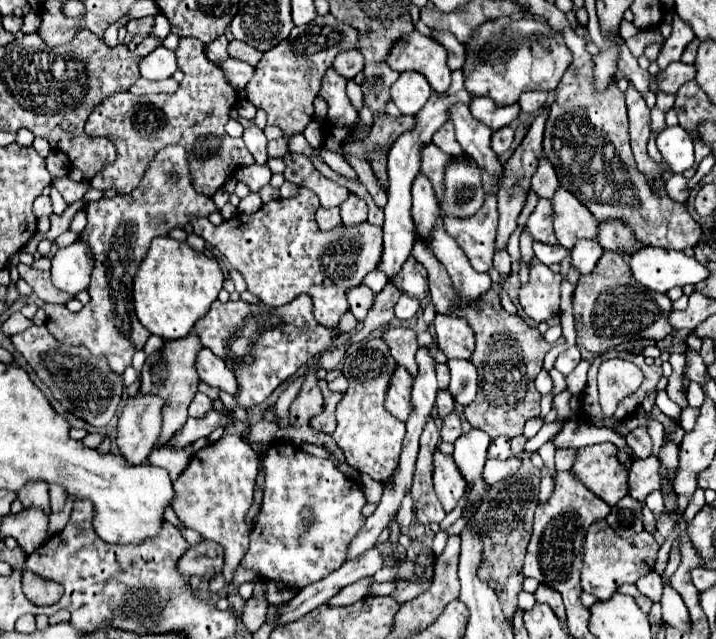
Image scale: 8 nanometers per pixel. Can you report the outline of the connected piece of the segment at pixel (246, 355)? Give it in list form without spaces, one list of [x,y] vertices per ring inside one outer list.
[[[301,294],[291,304],[279,308],[249,304],[243,300],[215,300],[211,310],[197,320],[193,332],[197,332],[205,348],[209,348],[215,356],[221,356],[229,368],[233,366],[233,372],[241,384],[241,392],[235,398],[243,408],[265,402],[281,382],[293,376],[313,356],[335,344],[333,330],[317,324],[313,318],[313,302],[307,294]]]

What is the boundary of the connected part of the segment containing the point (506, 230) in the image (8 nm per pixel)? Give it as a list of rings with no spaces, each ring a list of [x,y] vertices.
[[[549,104],[541,110],[541,114],[535,118],[535,122],[531,124],[527,136],[523,138],[521,146],[513,152],[513,156],[507,160],[505,164],[505,180],[501,182],[501,188],[499,188],[499,228],[497,228],[497,250],[503,250],[507,248],[507,242],[509,242],[509,236],[515,232],[517,228],[517,218],[523,210],[523,202],[525,202],[525,194],[529,190],[529,172],[533,172],[533,164],[537,164],[537,152],[541,152],[541,140],[543,140],[543,126],[545,126],[545,116],[549,114],[547,112]]]

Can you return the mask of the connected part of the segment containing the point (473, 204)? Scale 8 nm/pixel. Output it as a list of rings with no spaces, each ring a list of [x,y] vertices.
[[[461,154],[445,166],[445,192],[441,198],[441,212],[453,218],[473,216],[485,202],[485,190],[481,186],[481,170],[469,156]]]

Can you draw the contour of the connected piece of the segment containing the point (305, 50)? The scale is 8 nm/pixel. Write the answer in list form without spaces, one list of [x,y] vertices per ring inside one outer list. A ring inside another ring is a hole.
[[[325,14],[317,16],[309,24],[295,26],[287,40],[263,54],[255,68],[253,80],[245,88],[245,94],[255,108],[263,108],[267,112],[267,124],[283,130],[287,144],[291,136],[301,134],[313,120],[313,100],[319,94],[321,76],[325,70],[333,64],[337,54],[355,50],[357,40],[359,32],[353,26],[339,22],[333,14]]]

